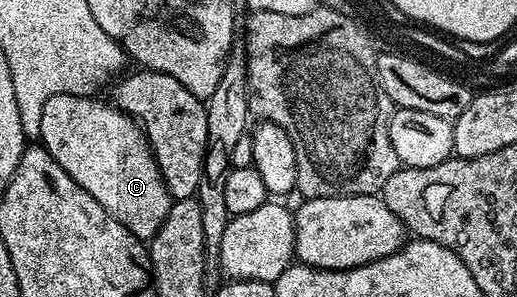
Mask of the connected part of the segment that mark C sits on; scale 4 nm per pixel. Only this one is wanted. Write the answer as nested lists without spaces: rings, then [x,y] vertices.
[[[57,94],[52,96],[44,104],[44,116],[40,116],[40,142],[46,150],[92,196],[111,214],[128,232],[143,240],[154,237],[155,232],[164,224],[168,216],[172,199],[168,188],[162,179],[162,173],[158,170],[158,165],[154,159],[154,154],[150,150],[150,143],[146,141],[146,135],[142,133],[142,127],[134,121],[130,115],[119,110],[117,106],[109,101],[97,102],[97,97],[81,98],[71,94]]]

